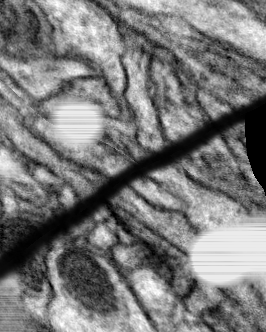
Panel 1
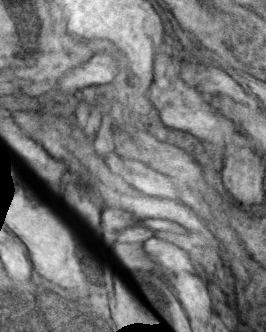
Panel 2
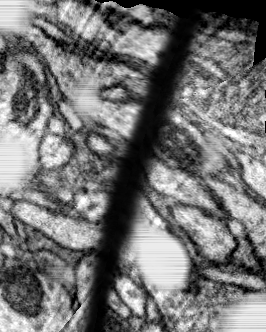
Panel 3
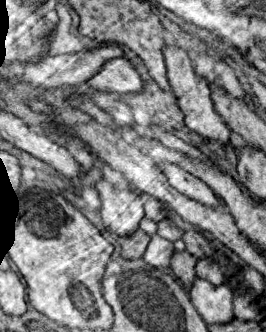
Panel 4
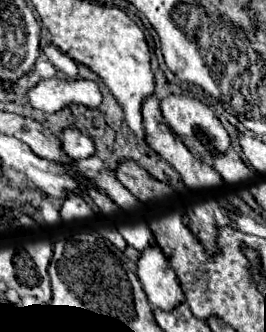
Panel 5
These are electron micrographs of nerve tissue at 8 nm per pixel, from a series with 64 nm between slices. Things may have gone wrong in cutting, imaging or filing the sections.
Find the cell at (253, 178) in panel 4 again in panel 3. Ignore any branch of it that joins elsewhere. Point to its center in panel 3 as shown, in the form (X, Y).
(207, 233)

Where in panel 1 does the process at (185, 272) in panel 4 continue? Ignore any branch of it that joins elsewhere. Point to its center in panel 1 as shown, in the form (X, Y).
(125, 256)

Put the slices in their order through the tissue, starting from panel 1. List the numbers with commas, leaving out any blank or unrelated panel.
1, 4, 2, 5, 3

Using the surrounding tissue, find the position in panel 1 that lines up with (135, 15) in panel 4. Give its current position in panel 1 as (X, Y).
(104, 36)

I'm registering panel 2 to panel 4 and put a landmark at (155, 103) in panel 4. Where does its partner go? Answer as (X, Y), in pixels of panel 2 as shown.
(135, 94)

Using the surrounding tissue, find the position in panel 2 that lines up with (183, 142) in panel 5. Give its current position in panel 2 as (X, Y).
(202, 109)

